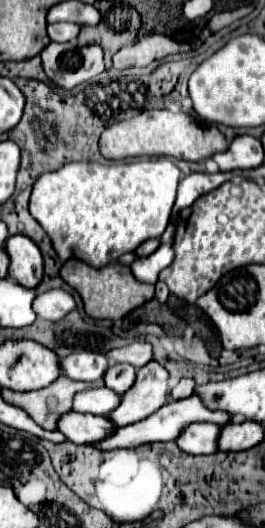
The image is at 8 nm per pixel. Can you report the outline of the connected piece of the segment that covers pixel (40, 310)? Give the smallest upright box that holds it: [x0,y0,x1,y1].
[33,290,75,322]

